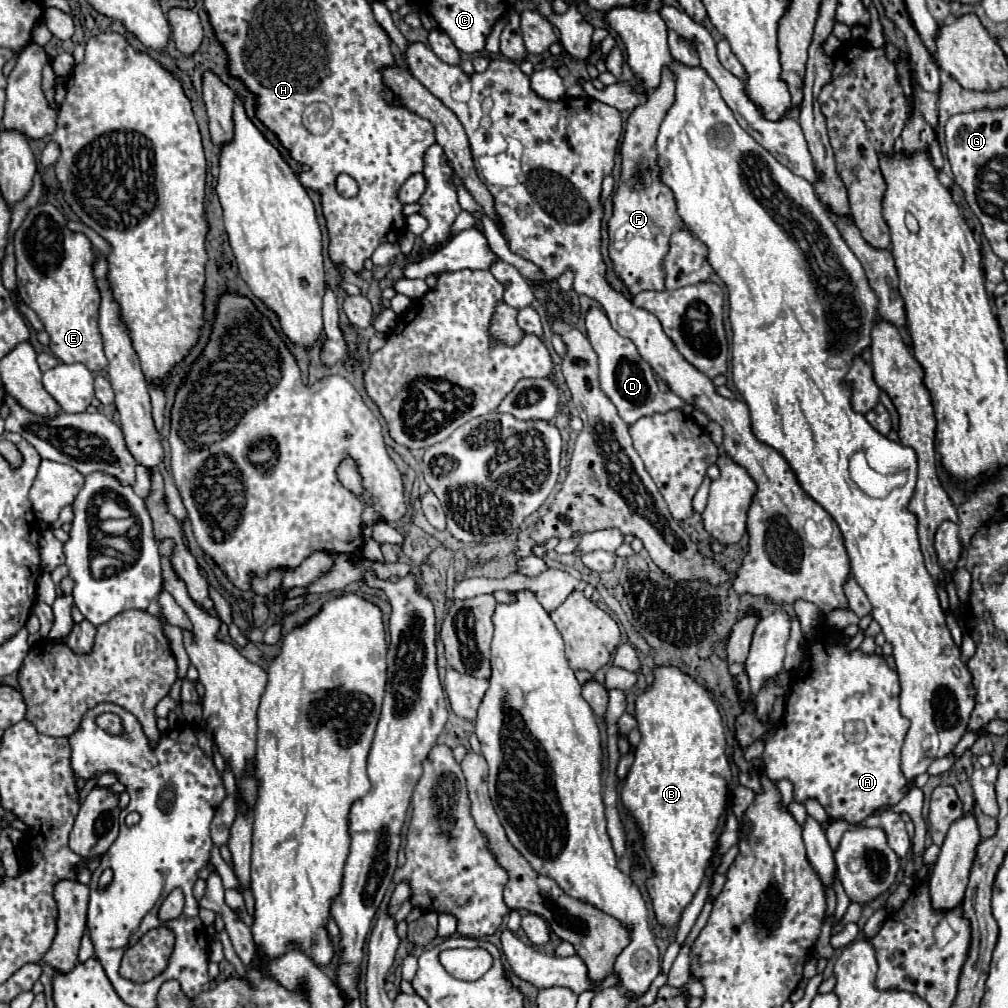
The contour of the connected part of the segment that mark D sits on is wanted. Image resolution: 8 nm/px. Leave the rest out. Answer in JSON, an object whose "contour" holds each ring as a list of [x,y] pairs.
{"contour":[[[598,308],[588,310],[586,314],[586,330],[588,330],[588,340],[598,354],[598,364],[600,364],[600,388],[602,392],[612,400],[612,404],[618,410],[618,416],[630,426],[642,416],[652,416],[658,412],[668,412],[668,410],[680,410],[684,414],[690,414],[694,406],[686,404],[682,398],[676,394],[664,394],[656,386],[654,372],[646,360],[638,354],[636,346],[632,340],[620,336],[608,322],[606,314]]]}

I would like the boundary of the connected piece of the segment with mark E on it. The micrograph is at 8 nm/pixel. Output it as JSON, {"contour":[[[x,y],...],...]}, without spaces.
{"contour":[[[40,202],[36,208],[28,210],[20,228],[14,232],[14,256],[16,256],[16,276],[18,276],[18,294],[24,302],[38,314],[44,330],[50,334],[50,348],[56,358],[66,364],[80,362],[90,372],[100,372],[106,368],[108,360],[102,350],[102,334],[98,330],[98,306],[100,292],[92,274],[96,252],[92,250],[90,240],[82,232],[72,232],[66,226],[66,218],[48,202]]]}

